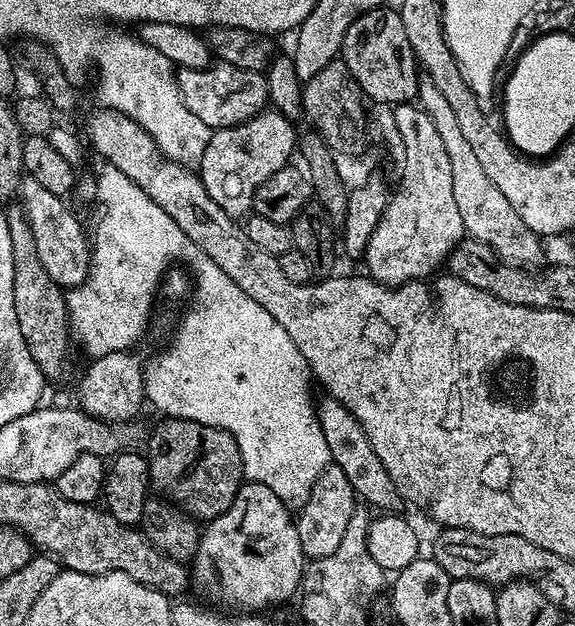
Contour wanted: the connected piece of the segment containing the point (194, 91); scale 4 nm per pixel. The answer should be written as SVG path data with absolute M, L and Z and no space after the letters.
M217 62L215 66L179 72L178 86L186 109L190 109L198 121L213 129L233 127L257 118L269 102L267 78L259 71L238 69L229 63Z

